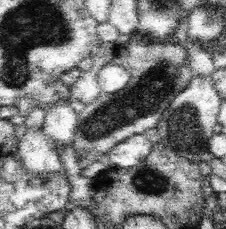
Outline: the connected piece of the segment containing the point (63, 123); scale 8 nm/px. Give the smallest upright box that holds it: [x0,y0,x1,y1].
[42,102,78,152]

